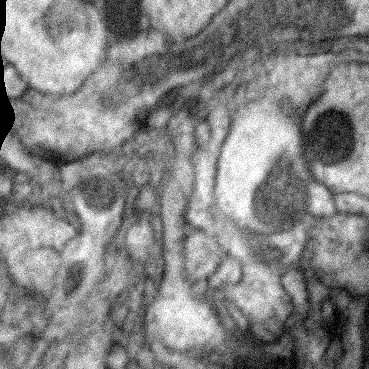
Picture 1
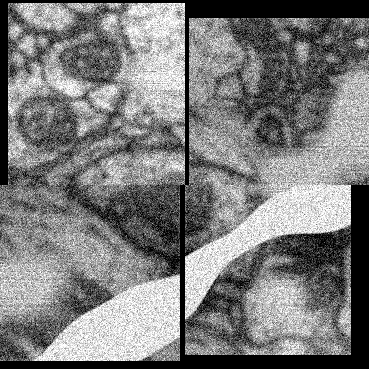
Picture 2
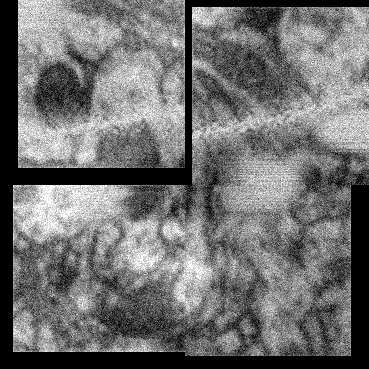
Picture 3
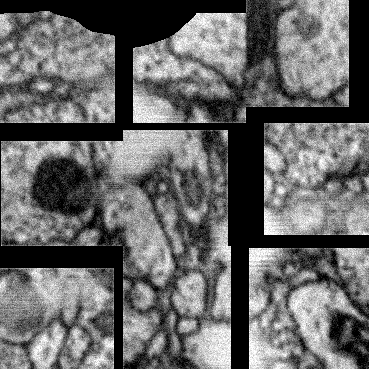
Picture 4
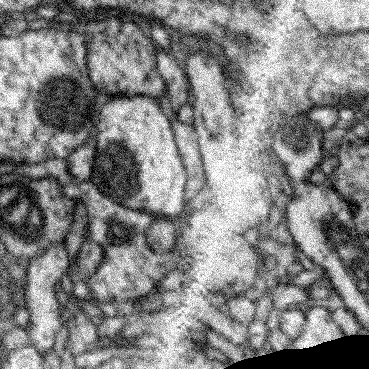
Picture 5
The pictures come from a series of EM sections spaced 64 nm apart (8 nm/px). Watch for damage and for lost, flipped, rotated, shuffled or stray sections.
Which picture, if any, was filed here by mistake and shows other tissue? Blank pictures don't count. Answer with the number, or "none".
2

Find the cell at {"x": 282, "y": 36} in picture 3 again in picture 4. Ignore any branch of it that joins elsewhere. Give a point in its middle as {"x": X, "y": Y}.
{"x": 328, "y": 37}

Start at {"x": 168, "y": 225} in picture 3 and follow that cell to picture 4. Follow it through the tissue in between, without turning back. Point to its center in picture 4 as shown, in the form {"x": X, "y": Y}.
{"x": 143, "y": 297}

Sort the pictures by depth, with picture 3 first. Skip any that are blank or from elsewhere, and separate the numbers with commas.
3, 1, 5, 4

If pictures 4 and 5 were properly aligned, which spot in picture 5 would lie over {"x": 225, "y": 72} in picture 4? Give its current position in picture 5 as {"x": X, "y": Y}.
{"x": 220, "y": 0}

